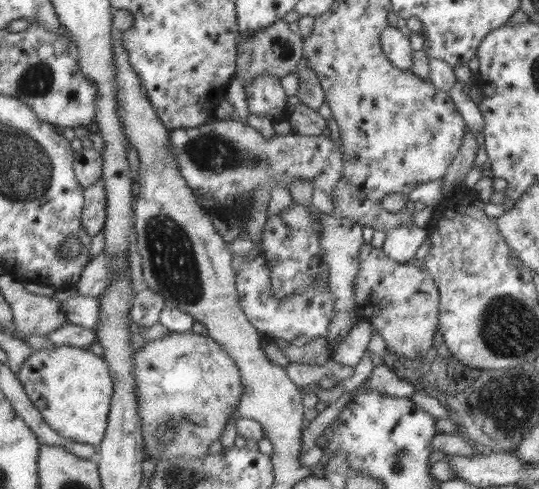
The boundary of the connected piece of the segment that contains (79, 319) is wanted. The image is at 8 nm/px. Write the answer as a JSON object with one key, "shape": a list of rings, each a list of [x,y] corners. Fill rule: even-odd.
{"shape":[[[77,293],[68,299],[63,299],[60,305],[72,325],[79,325],[89,330],[94,330],[97,327],[99,315],[101,315],[98,298]]]}

